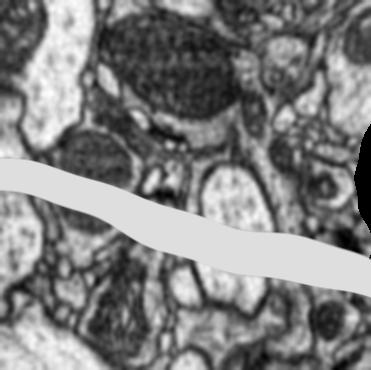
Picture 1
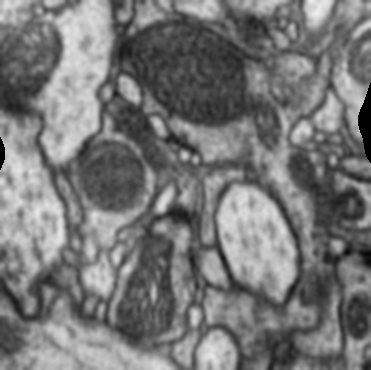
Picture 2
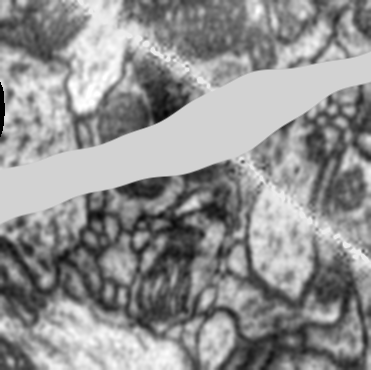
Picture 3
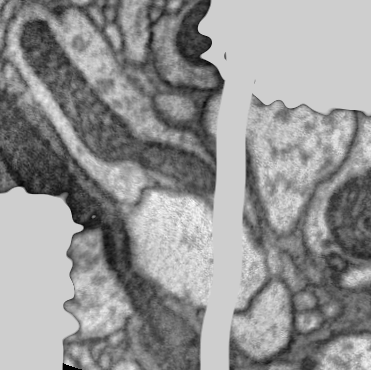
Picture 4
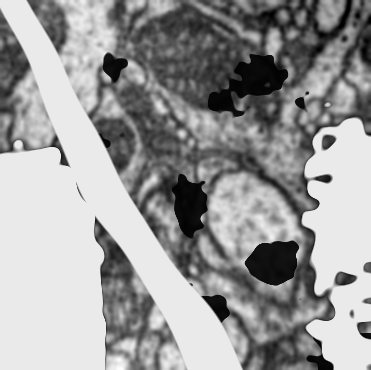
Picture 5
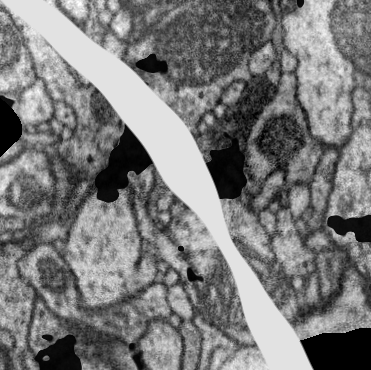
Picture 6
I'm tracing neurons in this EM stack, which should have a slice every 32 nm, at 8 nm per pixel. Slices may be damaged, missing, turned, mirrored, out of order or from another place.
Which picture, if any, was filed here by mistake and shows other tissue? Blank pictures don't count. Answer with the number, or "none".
4

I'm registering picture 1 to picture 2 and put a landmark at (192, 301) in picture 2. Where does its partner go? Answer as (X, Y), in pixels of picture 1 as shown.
(163, 326)

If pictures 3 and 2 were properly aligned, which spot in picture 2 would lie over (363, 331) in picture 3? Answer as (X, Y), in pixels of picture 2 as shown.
(341, 333)

